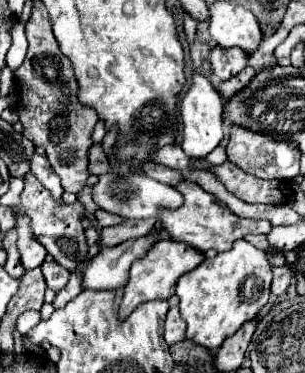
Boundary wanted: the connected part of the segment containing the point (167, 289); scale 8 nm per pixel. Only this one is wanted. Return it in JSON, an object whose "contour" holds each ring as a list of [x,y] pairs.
{"contour":[[[161,239],[157,241],[143,257],[139,257],[131,269],[129,269],[129,279],[123,287],[123,299],[119,305],[119,319],[125,321],[131,311],[151,299],[169,299],[171,295],[175,295],[175,283],[183,273],[193,271],[199,263],[203,261],[203,253],[193,253],[193,249],[189,249],[189,245],[181,245],[169,239]]]}

